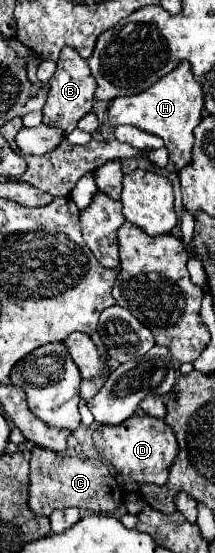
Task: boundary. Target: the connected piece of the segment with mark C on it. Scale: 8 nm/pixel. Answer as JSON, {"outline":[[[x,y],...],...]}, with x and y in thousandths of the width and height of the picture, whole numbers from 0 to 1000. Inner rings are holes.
{"outline":[[[144,812],[144,873],[126,917],[163,931],[237,931],[256,920],[358,917],[414,928],[526,928],[572,910],[572,884],[526,866],[507,844],[460,830],[284,826],[237,812]]]}

